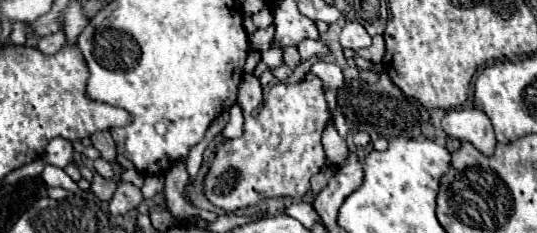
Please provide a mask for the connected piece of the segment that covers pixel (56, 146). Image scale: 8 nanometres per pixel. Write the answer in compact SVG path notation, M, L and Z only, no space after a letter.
M63 138L51 140L45 154L43 154L45 164L53 164L59 168L65 168L71 160L73 160L73 146L69 140L63 140Z

